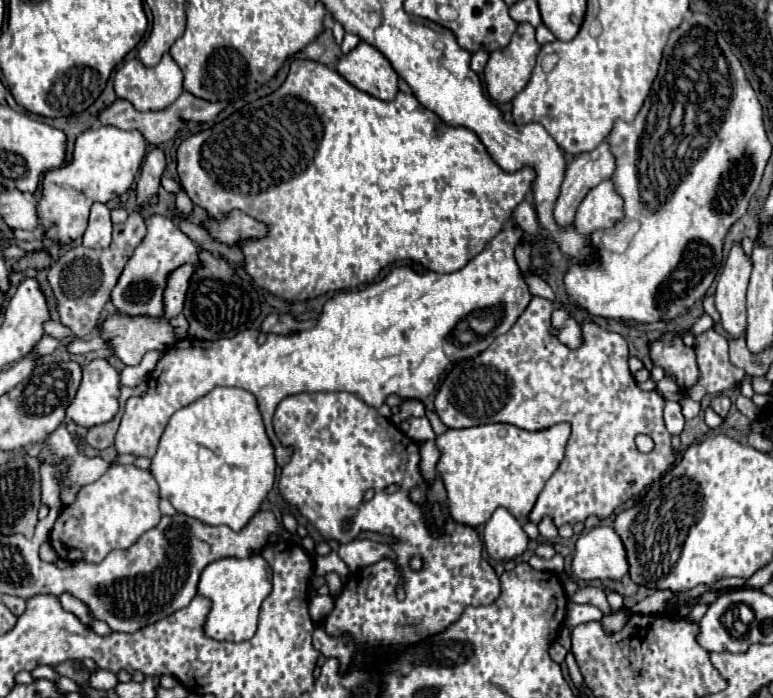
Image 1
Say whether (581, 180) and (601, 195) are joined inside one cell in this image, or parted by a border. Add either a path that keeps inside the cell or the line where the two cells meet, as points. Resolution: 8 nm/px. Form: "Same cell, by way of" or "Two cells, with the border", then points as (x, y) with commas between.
Two cells, with the border (572, 226), (577, 207), (583, 201), (584, 196), (587, 196), (587, 193), (593, 187), (596, 187), (604, 180), (611, 180)

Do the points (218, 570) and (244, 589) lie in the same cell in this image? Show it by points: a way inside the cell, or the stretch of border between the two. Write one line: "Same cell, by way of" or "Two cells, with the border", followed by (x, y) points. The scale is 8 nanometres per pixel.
Same cell, by way of (223, 563), (237, 569)

